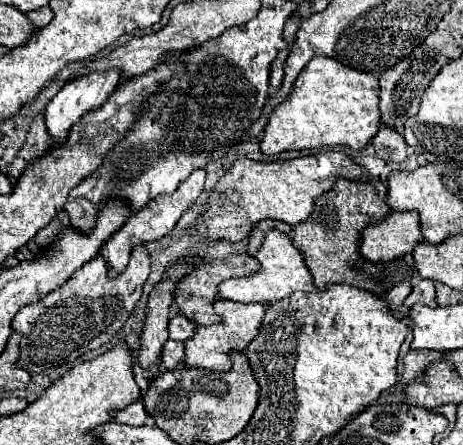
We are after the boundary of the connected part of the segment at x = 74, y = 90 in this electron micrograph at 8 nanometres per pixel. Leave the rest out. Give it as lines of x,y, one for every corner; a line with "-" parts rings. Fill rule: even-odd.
109,68
105,72
91,72
85,74
81,78
73,78
69,80
55,96
53,100
47,104
45,108
45,124
49,134
53,136
53,146
57,146
59,142
63,142
63,138
67,138
71,126
83,116
87,114
87,110
95,110
95,106
103,104
103,98
107,98
107,94
119,84
119,76
121,70
119,68

